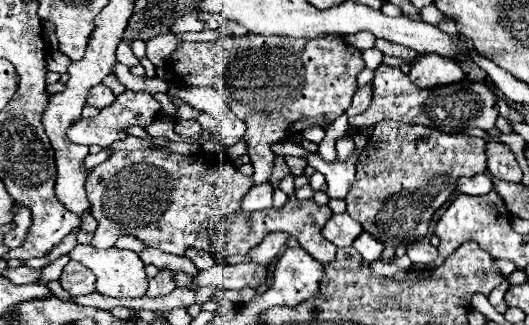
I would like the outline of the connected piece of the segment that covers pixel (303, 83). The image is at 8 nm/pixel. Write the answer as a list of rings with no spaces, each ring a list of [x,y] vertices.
[[[258,33],[212,43],[180,43],[170,57],[170,65],[184,85],[224,91],[230,111],[248,125],[244,141],[254,165],[254,185],[266,183],[272,175],[272,143],[286,141],[286,137],[314,125],[328,127],[350,107],[358,87],[356,77],[364,69],[360,51],[336,35],[298,39]]]

